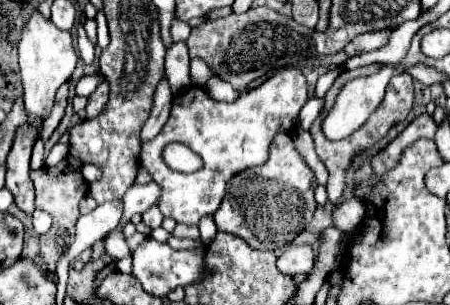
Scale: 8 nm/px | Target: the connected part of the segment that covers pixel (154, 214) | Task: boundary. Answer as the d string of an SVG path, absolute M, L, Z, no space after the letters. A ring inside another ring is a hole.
M152 206L142 214L142 221L151 229L160 227L163 222L163 215L158 206Z

